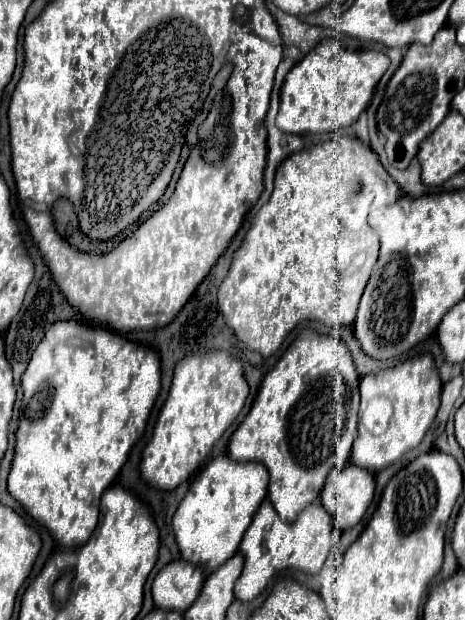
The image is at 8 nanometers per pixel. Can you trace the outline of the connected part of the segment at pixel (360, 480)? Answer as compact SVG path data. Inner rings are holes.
M348 463L328 475L320 501L330 513L334 527L344 531L354 527L374 499L374 473Z

